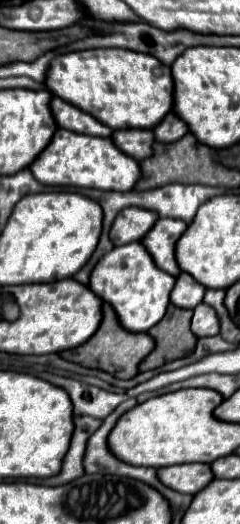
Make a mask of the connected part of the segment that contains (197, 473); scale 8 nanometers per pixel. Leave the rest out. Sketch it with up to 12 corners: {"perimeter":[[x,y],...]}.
{"perimeter":[[209,464],[159,468],[171,490],[197,494],[213,480]]}

